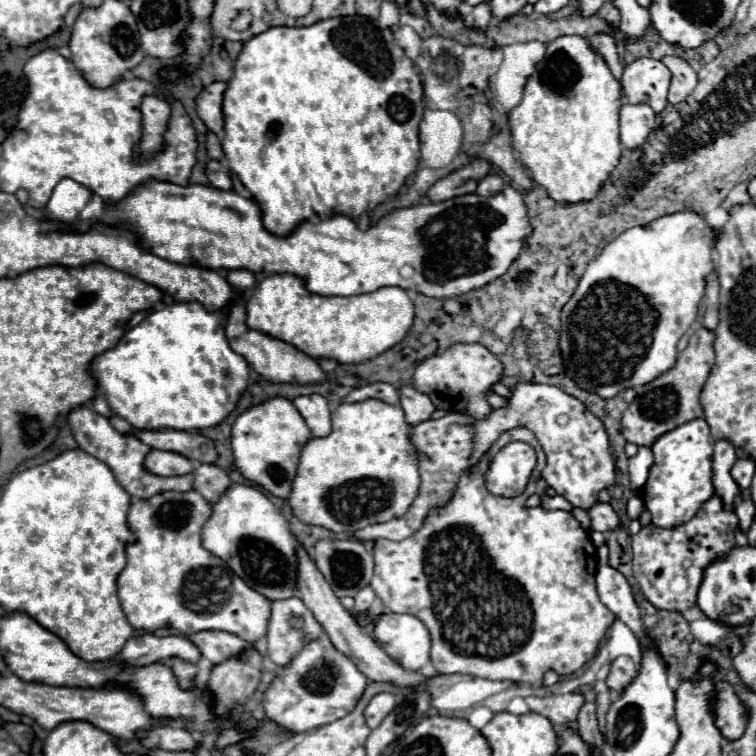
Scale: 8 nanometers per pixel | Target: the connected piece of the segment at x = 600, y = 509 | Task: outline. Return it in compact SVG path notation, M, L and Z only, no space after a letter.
M597 501L587 513L591 517L591 529L595 529L595 531L609 531L619 525L619 517L609 503Z

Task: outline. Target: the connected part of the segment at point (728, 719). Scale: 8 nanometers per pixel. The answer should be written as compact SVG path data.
M727 681L717 683L717 699L713 703L713 709L717 715L717 725L721 729L721 735L729 741L741 739L747 729L749 711L735 695L731 683Z

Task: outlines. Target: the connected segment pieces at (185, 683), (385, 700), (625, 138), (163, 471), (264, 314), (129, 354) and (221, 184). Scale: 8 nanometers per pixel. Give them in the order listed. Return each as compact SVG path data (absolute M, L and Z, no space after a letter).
M171 657L171 671L177 677L181 689L187 691L187 689L195 687L195 677L199 673L199 665L197 663L189 663L189 661L183 661L179 657Z
M377 693L369 705L365 707L363 715L365 715L365 721L367 721L367 727L369 729L375 729L395 707L395 695L393 693Z
M647 103L623 105L621 107L621 143L627 149L643 145L651 129L655 127L655 111Z
M151 449L143 461L143 467L159 477L173 477L173 475L183 475L193 471L193 463L179 455L179 453L167 453L159 449Z
M295 275L265 277L247 297L249 329L287 341L313 359L325 357L339 363L361 363L395 347L413 325L413 303L405 289L381 287L367 295L323 297L305 289Z
M173 303L149 313L139 325L125 333L119 343L97 355L91 373L99 381L99 391L107 395L109 407L139 429L207 429L221 423L237 405L249 381L247 361L229 347L225 325L229 307L207 311L201 303Z
M209 161L207 163L207 177L211 187L217 187L221 191L229 191L231 189L231 177L229 177L229 169L219 163L219 161Z

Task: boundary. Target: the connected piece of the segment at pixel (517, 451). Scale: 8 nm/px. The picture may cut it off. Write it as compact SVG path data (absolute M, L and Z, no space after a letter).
M509 443L491 463L487 473L487 489L495 495L515 497L523 493L527 479L535 467L535 451L527 443Z

